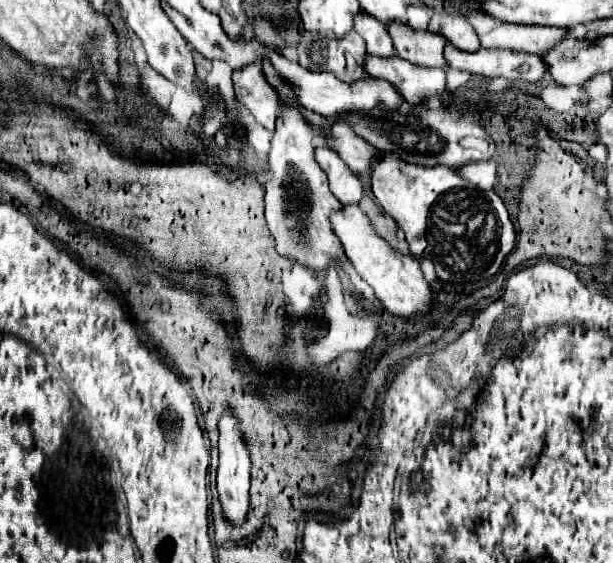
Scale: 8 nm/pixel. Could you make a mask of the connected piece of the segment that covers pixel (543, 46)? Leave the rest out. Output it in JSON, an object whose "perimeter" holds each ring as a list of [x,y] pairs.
{"perimeter":[[[502,23],[494,31],[482,35],[480,43],[486,49],[512,49],[512,51],[528,51],[544,55],[568,35],[570,31],[564,27]]]}

